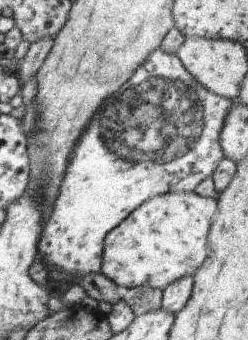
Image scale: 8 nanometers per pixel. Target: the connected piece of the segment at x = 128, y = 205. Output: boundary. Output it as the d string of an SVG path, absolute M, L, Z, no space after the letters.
M162 47L154 49L152 55L148 55L144 62L140 64L132 77L114 93L110 95L108 100L104 101L102 107L98 107L96 111L96 117L92 121L92 125L86 127L86 131L80 135L80 139L76 141L70 157L68 157L68 165L66 165L66 171L64 173L64 179L62 185L58 191L58 197L54 201L54 209L52 209L52 215L46 219L44 223L40 239L38 241L38 255L41 256L42 263L49 269L56 270L63 274L66 281L66 277L75 276L82 277L86 274L94 274L101 271L102 255L104 249L104 241L106 235L116 227L120 225L130 213L137 207L140 207L144 201L156 197L156 195L162 195L168 191L190 191L194 192L194 189L204 181L204 179L211 178L214 175L214 171L218 169L218 163L222 161L225 153L220 147L220 131L222 131L222 125L226 121L226 113L230 111L232 107L231 98L226 98L222 95L216 95L210 91L206 91L190 73L186 71L184 65L179 60L177 53L164 53Z

